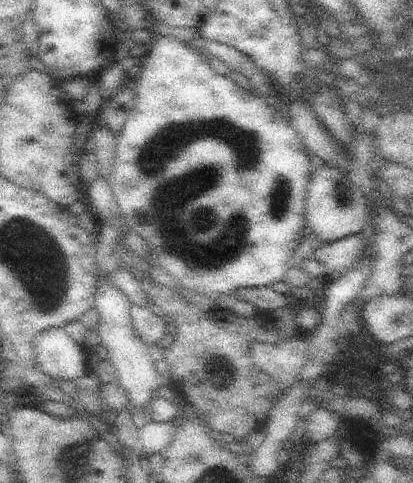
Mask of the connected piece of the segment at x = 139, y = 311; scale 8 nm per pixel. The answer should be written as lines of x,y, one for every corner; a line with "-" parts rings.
149,305
132,306
132,321
138,338
149,349
152,346
160,346
161,340
171,330
162,317
156,316

